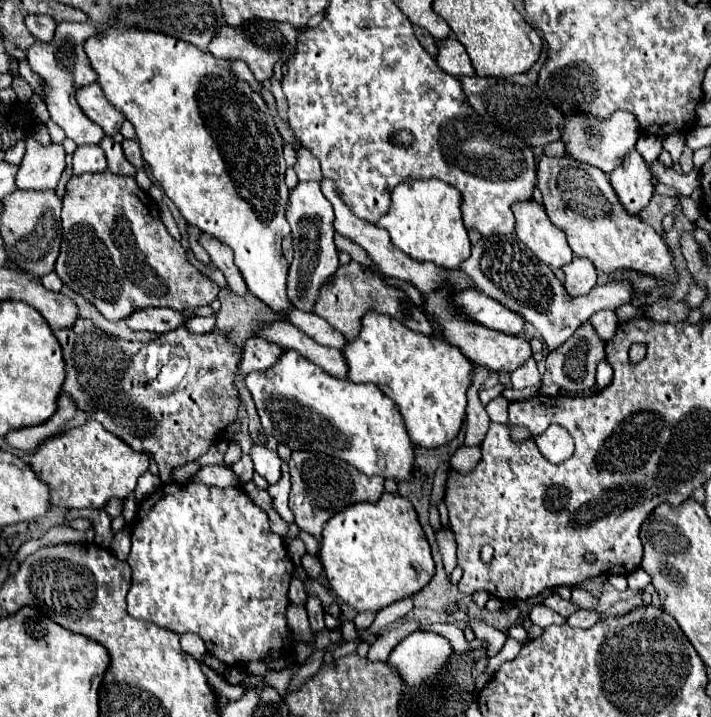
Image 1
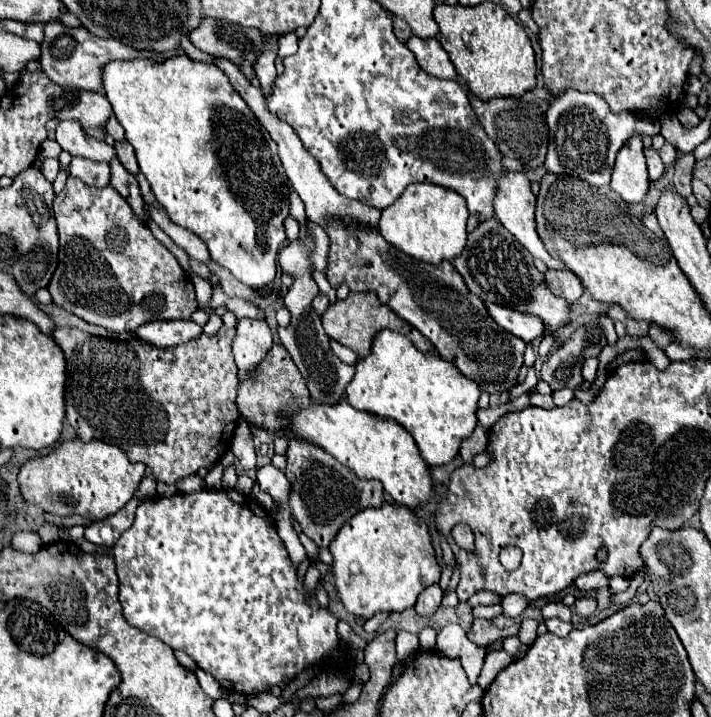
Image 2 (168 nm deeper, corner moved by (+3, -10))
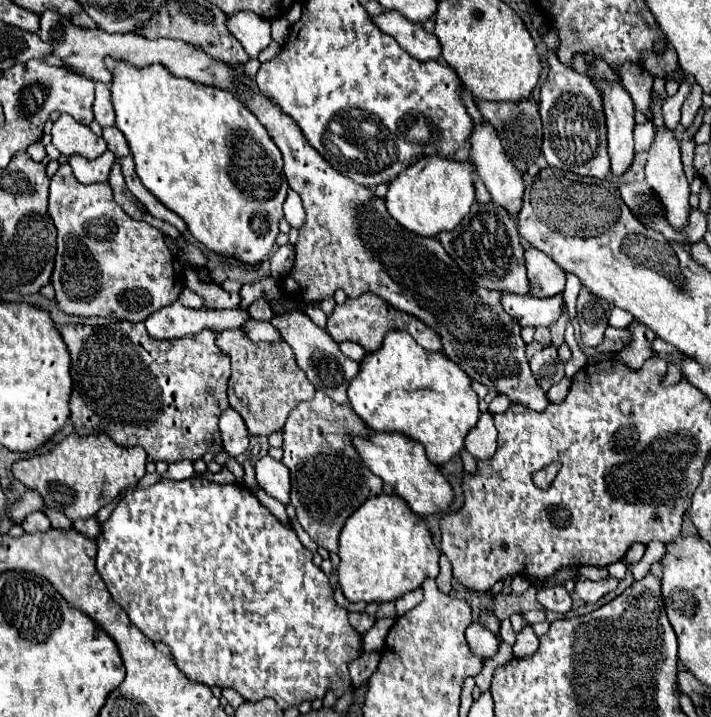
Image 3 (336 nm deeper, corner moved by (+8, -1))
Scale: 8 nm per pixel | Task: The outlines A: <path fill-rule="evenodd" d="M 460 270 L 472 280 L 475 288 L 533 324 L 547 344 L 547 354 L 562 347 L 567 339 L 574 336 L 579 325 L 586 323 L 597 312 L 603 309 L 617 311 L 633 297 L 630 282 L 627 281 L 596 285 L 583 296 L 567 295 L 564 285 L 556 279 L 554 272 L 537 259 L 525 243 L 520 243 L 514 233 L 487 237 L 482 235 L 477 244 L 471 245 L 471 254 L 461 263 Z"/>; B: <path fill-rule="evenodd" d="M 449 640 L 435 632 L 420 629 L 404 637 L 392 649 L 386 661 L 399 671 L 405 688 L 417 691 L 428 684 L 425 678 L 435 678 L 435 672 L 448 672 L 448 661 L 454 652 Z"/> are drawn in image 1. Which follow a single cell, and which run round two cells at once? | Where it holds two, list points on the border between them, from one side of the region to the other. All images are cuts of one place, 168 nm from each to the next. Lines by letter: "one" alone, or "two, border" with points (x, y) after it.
A: one
B: one

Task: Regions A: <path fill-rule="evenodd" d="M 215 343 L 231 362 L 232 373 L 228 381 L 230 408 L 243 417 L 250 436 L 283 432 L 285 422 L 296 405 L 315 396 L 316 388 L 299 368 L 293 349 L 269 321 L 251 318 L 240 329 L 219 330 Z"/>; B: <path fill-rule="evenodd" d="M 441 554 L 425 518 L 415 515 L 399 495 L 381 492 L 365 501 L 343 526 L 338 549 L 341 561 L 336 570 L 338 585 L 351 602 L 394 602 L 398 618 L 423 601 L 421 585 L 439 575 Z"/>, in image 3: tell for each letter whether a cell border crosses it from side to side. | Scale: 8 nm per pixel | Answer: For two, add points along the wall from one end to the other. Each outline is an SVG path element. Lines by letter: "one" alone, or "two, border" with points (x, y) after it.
A: two, border (242, 327), (242, 331), (253, 341), (263, 340), (276, 343), (281, 340)
B: two, border (420, 588), (418, 587), (402, 594), (393, 601)

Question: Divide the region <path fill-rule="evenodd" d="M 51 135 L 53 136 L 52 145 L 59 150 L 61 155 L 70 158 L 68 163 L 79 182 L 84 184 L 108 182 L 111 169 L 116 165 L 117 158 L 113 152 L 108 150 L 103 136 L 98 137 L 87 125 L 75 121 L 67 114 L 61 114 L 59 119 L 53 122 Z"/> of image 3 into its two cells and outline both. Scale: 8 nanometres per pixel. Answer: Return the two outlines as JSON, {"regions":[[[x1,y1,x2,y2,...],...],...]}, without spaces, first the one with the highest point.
{"regions":[[[61,114,53,122,51,135,52,145,65,157,81,156,94,161,108,150,103,136,98,137,87,125,75,121,67,114]],[[107,150,94,161,89,161,81,156,72,156,68,163,79,182,91,184,108,182,111,169,116,165,117,158,113,152]]]}

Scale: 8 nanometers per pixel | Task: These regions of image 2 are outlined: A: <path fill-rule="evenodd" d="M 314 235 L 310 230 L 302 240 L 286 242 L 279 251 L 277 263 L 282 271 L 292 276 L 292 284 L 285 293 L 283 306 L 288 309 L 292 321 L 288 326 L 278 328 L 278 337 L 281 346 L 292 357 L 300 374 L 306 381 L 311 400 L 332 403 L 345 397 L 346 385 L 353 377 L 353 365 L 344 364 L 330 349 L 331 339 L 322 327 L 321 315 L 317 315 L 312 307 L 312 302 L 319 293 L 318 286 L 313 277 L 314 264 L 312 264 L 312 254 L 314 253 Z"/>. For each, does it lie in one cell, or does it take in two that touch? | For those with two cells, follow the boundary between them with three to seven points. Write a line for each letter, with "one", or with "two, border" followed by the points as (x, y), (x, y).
A: one

